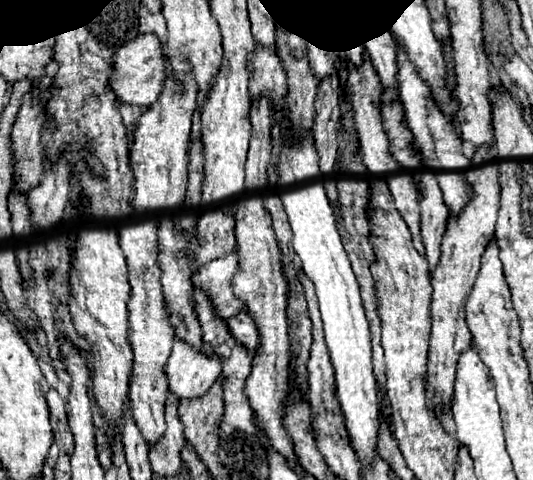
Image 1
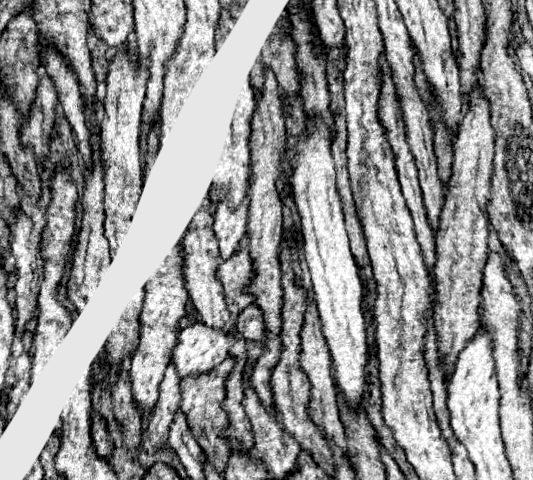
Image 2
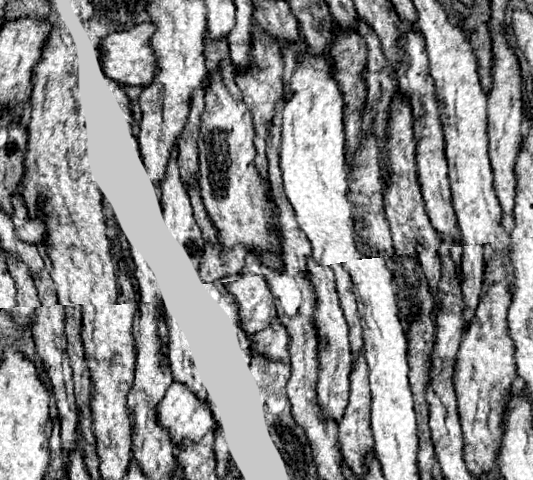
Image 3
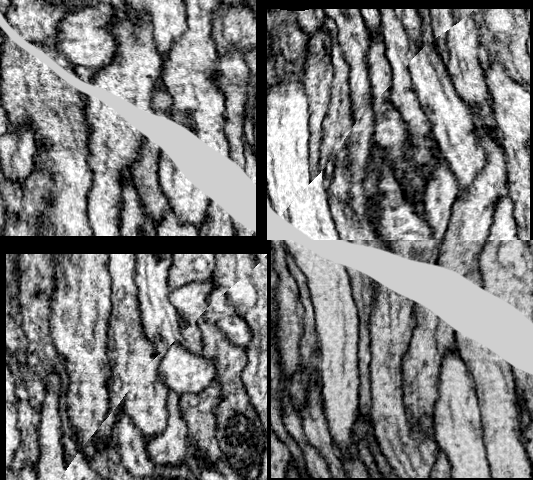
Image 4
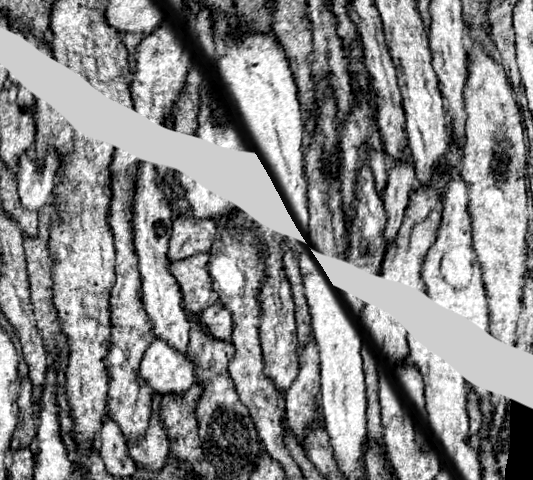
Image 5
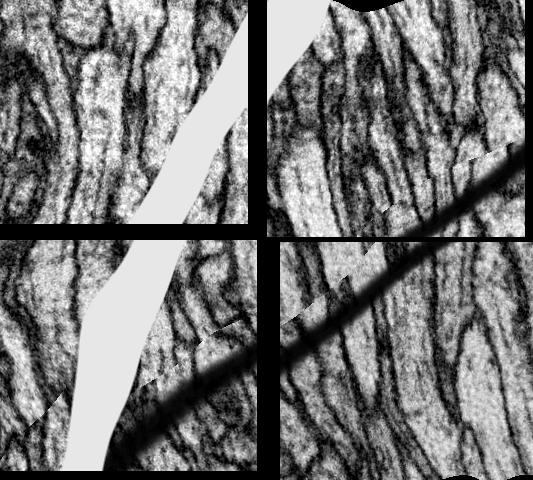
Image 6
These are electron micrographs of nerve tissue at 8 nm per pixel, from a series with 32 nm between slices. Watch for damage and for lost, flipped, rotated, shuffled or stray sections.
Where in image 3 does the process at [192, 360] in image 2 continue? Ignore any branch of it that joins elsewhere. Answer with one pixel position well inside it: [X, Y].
[183, 414]

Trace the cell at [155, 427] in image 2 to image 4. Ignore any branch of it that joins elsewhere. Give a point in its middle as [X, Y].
[171, 447]

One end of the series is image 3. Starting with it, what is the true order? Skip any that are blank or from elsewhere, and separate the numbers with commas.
3, 5, 4, 1, 6, 2

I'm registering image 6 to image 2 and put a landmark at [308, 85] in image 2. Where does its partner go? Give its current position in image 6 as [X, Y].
[302, 107]

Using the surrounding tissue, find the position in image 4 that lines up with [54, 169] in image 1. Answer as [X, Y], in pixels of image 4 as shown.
[20, 119]

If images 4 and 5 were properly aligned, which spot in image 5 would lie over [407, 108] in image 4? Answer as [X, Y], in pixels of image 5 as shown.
[383, 76]

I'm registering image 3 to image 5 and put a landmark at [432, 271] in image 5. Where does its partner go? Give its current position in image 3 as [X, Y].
[515, 327]

